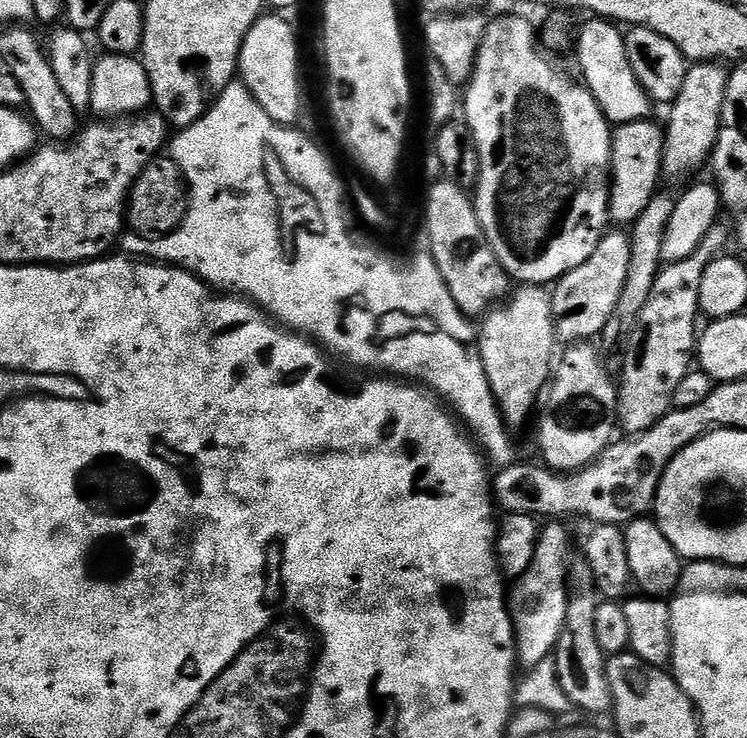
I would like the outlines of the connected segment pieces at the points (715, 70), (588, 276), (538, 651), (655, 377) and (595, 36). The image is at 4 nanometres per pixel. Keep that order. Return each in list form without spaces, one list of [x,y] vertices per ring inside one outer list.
[[[701,60],[689,67],[682,90],[670,105],[672,113],[664,131],[663,179],[691,181],[700,167],[707,165],[716,149],[722,126],[722,110],[726,106],[729,69],[715,60]]]
[[[624,230],[605,231],[598,250],[594,250],[594,254],[590,254],[590,258],[582,262],[582,266],[570,270],[560,280],[557,280],[551,289],[552,315],[556,317],[557,337],[564,342],[588,342],[599,337],[604,327],[610,322],[610,314],[614,314],[614,306],[618,306],[618,298],[622,298],[622,286],[626,286],[626,274],[630,274],[629,233]]]
[[[548,522],[540,529],[540,537],[536,543],[536,554],[534,556],[534,562],[530,562],[530,566],[526,570],[526,574],[522,574],[515,581],[516,589],[511,589],[510,592],[510,611],[512,614],[512,625],[516,629],[516,646],[518,649],[518,664],[521,669],[525,670],[537,669],[540,665],[543,665],[545,661],[549,659],[555,653],[558,642],[564,637],[564,629],[568,626],[568,601],[570,599],[570,568],[568,572],[568,563],[572,560],[572,536],[568,533],[568,528],[564,522]]]
[[[717,222],[702,238],[698,250],[690,258],[686,258],[677,264],[664,264],[660,269],[658,278],[654,282],[654,290],[650,290],[650,298],[642,314],[638,314],[636,327],[631,329],[630,339],[623,353],[624,373],[618,376],[618,399],[616,401],[616,415],[618,424],[625,433],[639,434],[647,432],[654,427],[667,412],[673,411],[672,399],[674,390],[678,390],[678,382],[686,378],[688,372],[693,371],[694,361],[697,359],[696,345],[698,343],[698,327],[696,328],[696,316],[701,315],[698,290],[702,286],[702,274],[706,274],[706,266],[725,251],[730,244],[730,228],[724,222]]]
[[[592,18],[589,21],[589,24],[578,32],[578,39],[574,44],[574,52],[580,55],[580,68],[584,71],[583,83],[598,102],[609,124],[615,126],[649,119],[653,115],[654,101],[638,82],[630,66],[624,41],[625,33],[615,23],[603,18]]]

